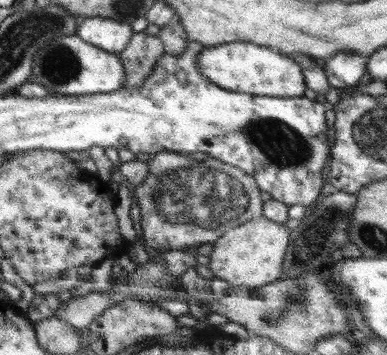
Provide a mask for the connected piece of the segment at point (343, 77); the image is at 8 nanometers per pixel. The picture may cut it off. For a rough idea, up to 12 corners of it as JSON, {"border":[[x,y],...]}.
{"border":[[339,52],[322,65],[330,86],[351,89],[369,57]]}

